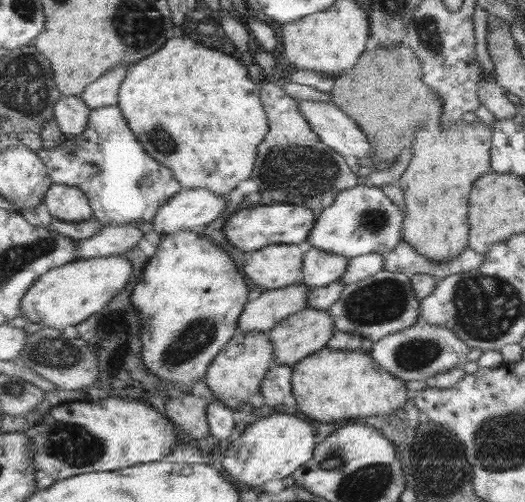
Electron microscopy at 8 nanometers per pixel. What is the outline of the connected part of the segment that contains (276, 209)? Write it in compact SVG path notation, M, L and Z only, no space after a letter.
M274 203L273 205L255 205L251 208L237 208L223 225L222 234L237 249L246 255L269 247L273 244L299 244L305 246L309 235L317 224L318 215L312 208L298 204Z

